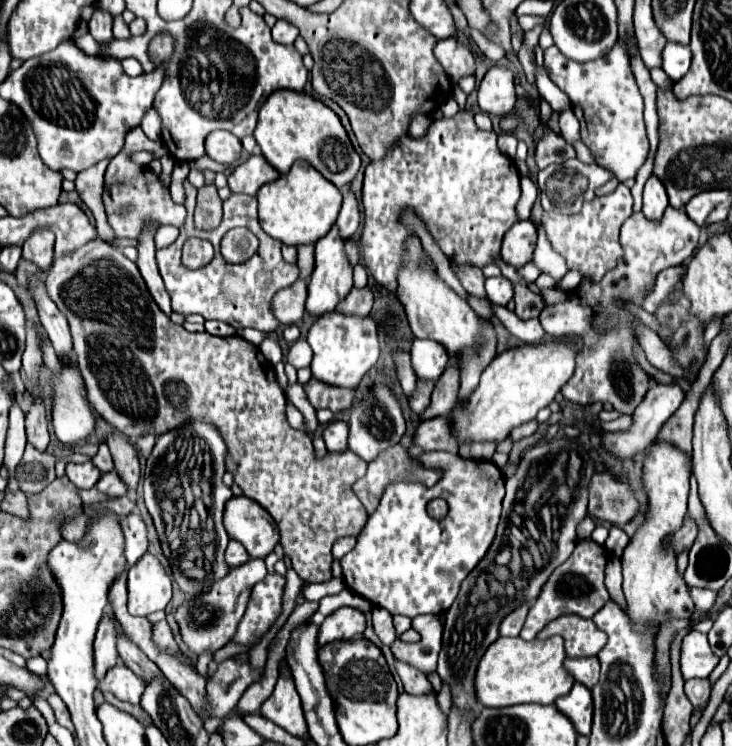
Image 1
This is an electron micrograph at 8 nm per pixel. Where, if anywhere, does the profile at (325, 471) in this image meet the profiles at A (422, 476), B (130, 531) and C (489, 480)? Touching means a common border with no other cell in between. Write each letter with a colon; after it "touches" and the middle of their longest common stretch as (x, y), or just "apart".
A: touches (355, 493)
B: apart
C: touches (364, 525)

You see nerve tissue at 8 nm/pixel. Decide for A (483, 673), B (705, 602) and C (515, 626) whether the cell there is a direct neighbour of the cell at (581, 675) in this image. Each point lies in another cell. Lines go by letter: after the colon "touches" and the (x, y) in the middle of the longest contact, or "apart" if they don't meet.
A: touches (567, 671)
B: apart
C: apart

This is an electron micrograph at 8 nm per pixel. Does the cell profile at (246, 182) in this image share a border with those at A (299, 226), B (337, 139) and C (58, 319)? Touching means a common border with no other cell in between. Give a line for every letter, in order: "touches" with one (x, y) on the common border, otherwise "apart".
A: touches (265, 184)
B: touches (269, 163)
C: apart

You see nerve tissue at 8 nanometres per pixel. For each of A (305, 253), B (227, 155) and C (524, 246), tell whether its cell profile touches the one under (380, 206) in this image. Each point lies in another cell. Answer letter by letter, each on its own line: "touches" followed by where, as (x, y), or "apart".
A: apart
B: apart
C: touches (504, 237)

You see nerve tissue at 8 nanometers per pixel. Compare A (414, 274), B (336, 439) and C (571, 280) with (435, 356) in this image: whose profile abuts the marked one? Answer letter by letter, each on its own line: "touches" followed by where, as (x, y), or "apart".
A: touches (438, 344)
B: apart
C: apart

